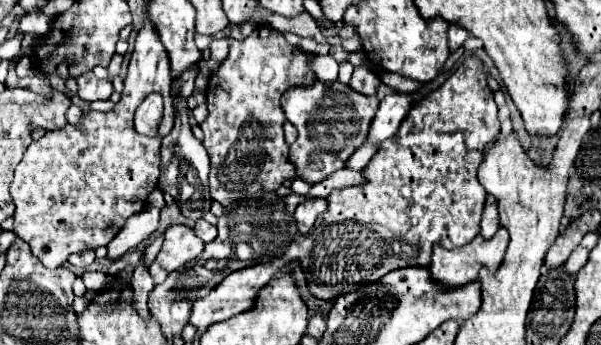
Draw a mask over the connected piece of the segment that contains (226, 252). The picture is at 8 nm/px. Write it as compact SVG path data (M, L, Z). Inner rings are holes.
M224 222L217 224L218 235L215 240L205 245L201 254L202 259L198 259L198 263L206 262L209 259L229 260L234 255L233 246L229 237L229 228ZM228 238L228 241L226 239Z

